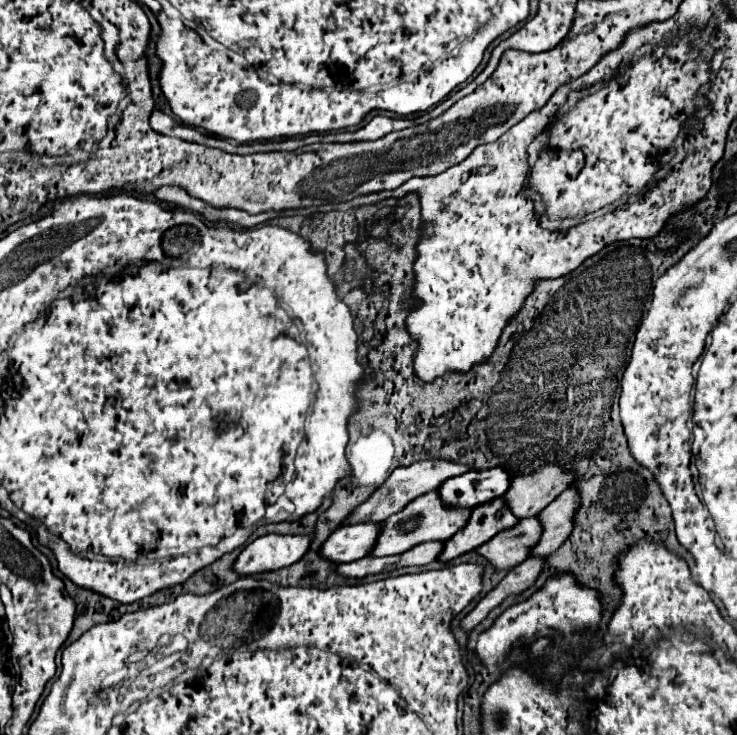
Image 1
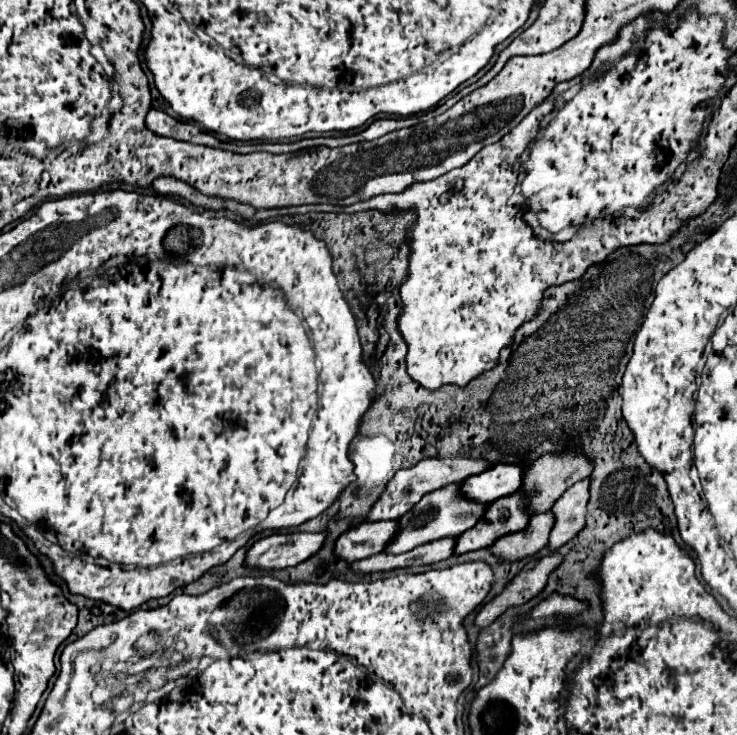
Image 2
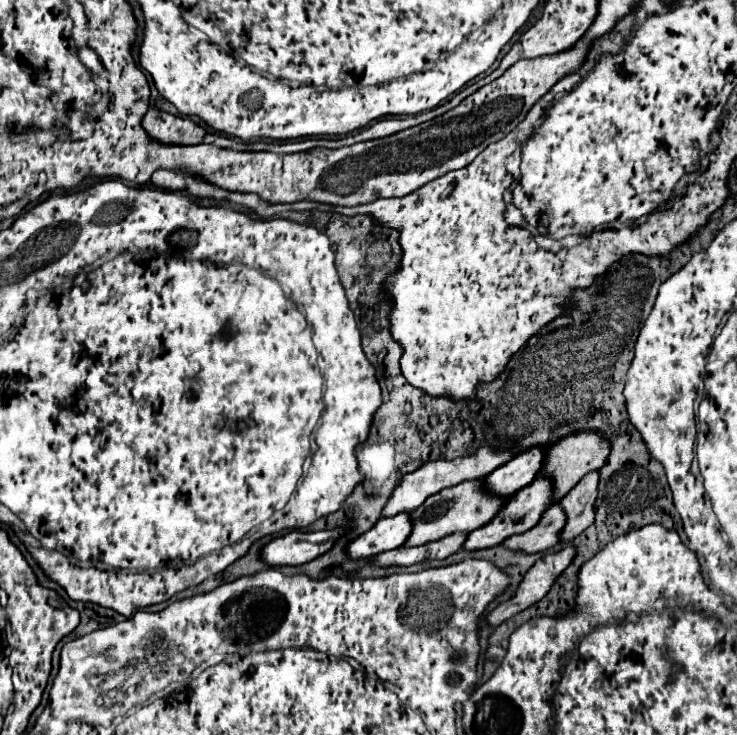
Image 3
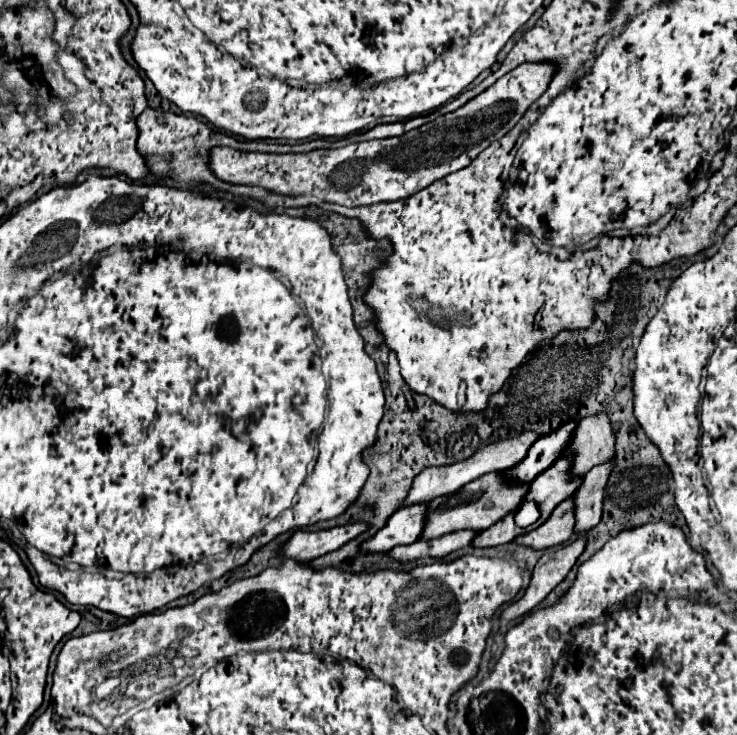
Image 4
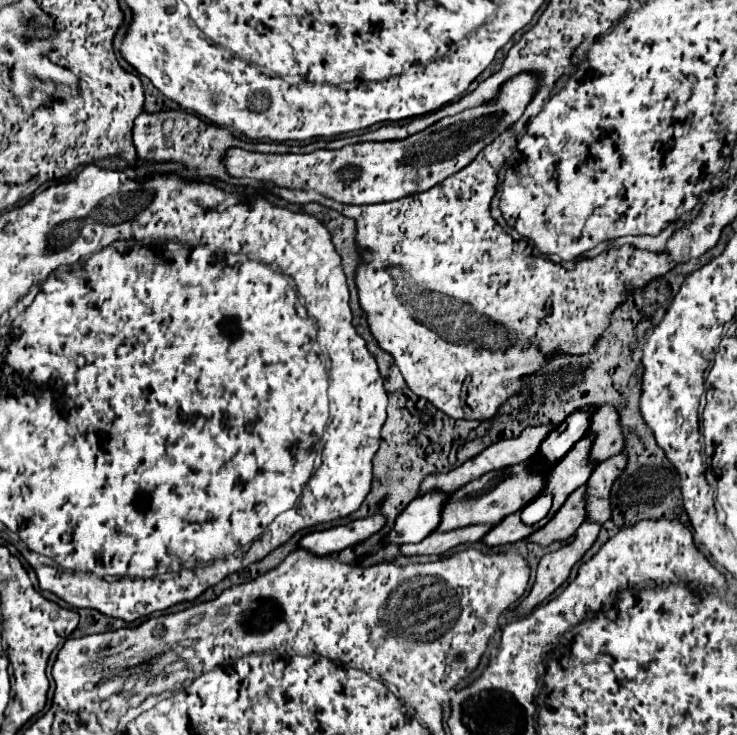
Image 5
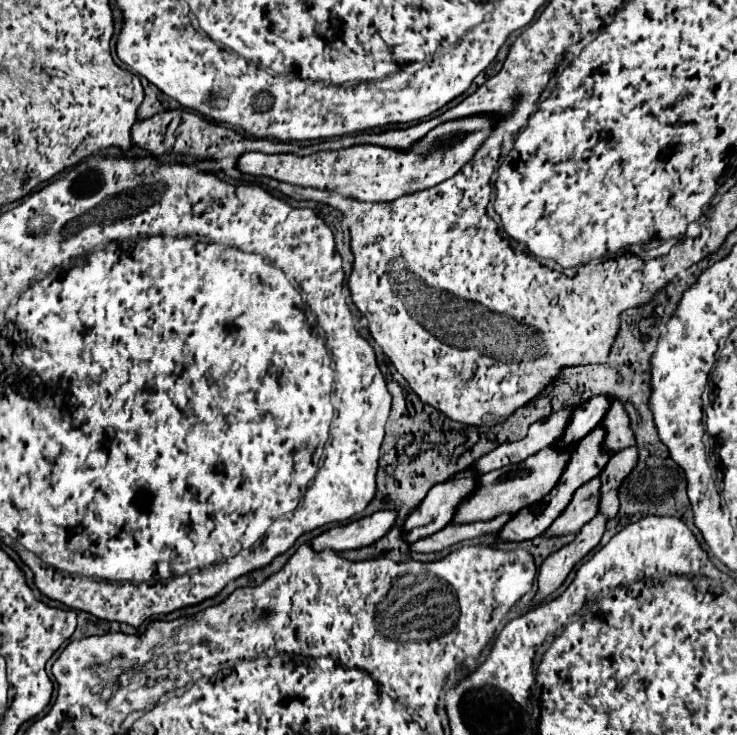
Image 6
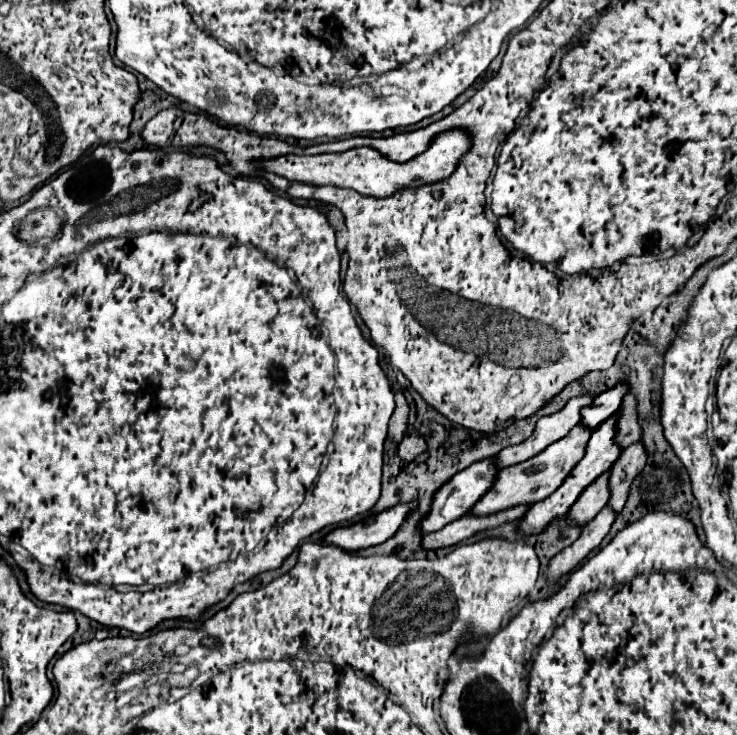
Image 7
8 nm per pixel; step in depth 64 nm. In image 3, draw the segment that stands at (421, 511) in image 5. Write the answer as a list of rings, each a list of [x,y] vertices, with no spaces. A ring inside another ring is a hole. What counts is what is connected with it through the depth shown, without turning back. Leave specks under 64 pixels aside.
[[[408,514],[380,518],[368,532],[360,534],[358,538],[346,544],[346,554],[352,560],[360,560],[376,556],[386,550],[400,548],[400,544],[404,544],[404,536],[408,536],[410,530],[412,524],[408,522]]]

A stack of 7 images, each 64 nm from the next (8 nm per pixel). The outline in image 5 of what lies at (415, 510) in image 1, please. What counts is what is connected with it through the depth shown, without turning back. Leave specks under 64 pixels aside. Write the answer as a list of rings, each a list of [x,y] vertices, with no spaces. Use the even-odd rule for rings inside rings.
[[[528,460],[512,468],[488,472],[468,482],[466,486],[462,486],[460,490],[456,490],[444,500],[442,516],[440,516],[440,524],[436,532],[450,532],[450,530],[474,526],[474,524],[494,526],[500,520],[504,520],[504,516],[522,510],[528,502],[532,502],[538,496],[542,488],[544,488],[544,472],[528,472]]]

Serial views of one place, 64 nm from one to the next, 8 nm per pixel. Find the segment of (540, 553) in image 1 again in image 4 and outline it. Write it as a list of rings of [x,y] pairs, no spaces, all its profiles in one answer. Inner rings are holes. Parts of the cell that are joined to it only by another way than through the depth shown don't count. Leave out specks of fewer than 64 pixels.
[[[612,460],[606,464],[594,466],[584,478],[580,488],[572,494],[574,504],[574,532],[586,532],[600,522],[602,516],[602,498],[604,498],[604,484],[608,480],[608,472],[612,470]]]

